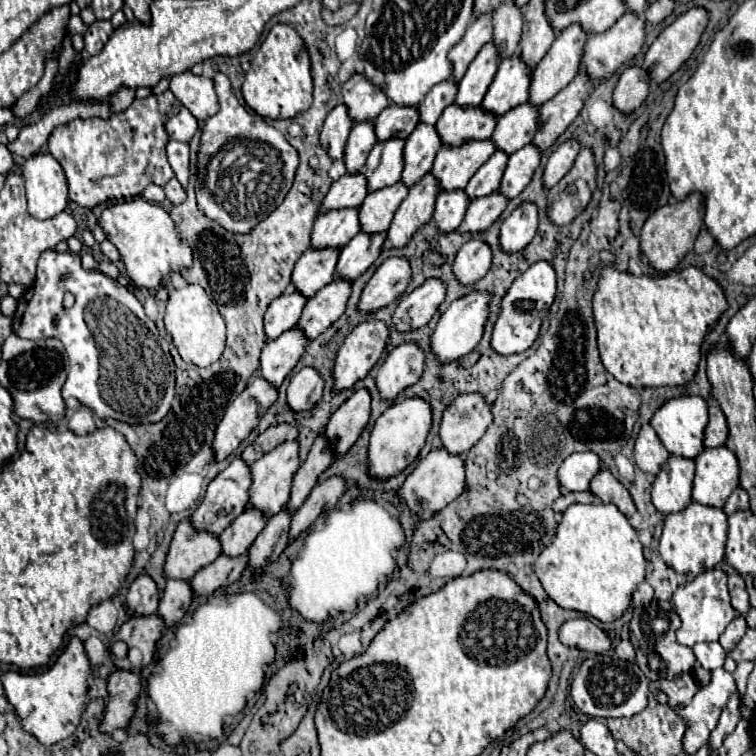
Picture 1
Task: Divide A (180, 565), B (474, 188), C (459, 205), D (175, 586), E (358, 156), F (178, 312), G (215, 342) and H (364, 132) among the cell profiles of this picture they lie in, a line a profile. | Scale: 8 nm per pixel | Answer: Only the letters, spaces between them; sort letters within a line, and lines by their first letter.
A
B
C
D
E H
F G

